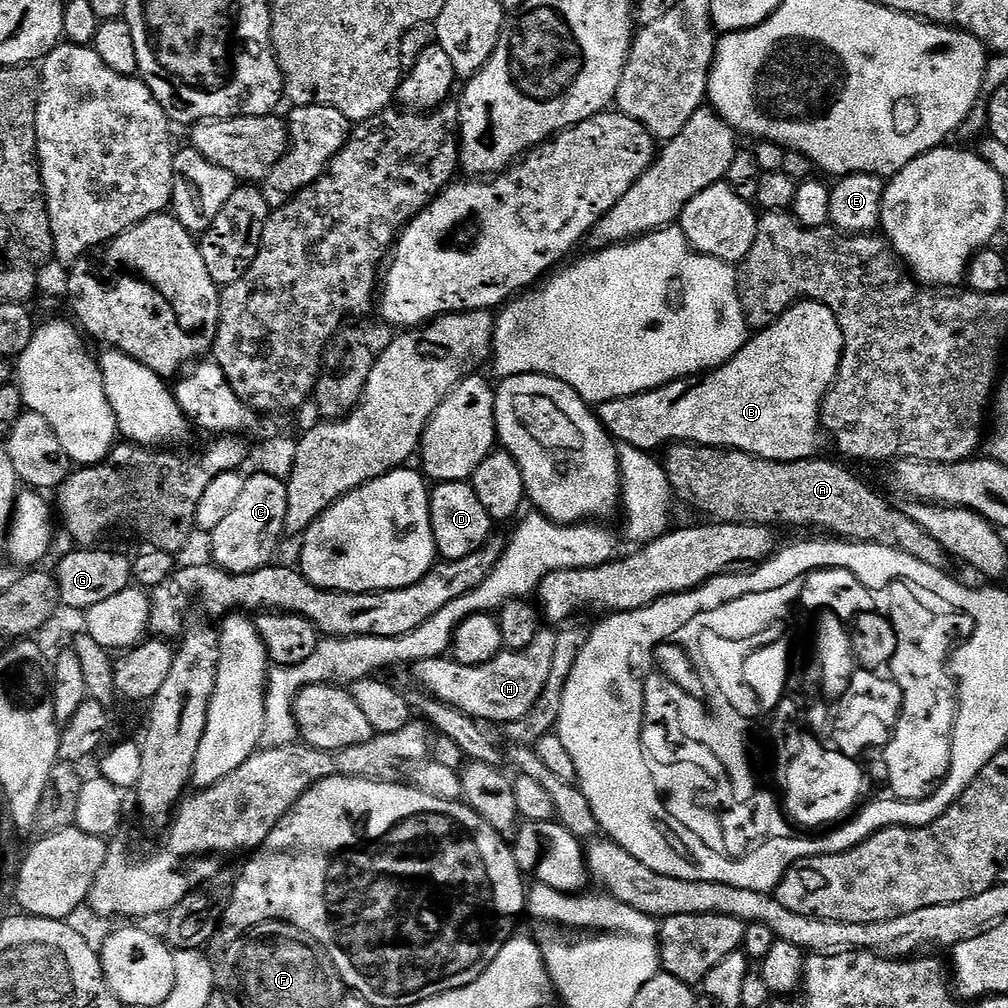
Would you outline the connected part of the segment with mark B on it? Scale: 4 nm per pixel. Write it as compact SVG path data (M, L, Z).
M802 300L787 308L780 319L773 322L768 328L759 329L746 343L742 350L730 362L726 362L721 368L713 368L710 372L701 372L699 376L687 376L684 380L675 380L655 388L649 392L643 392L637 396L627 396L611 400L599 405L598 415L604 423L604 429L612 435L612 439L620 444L629 444L635 448L641 448L643 452L655 453L656 448L663 449L669 444L701 444L711 448L736 448L739 452L745 452L758 458L766 458L774 462L798 462L799 460L811 460L819 457L820 436L822 437L822 425L820 422L820 408L824 404L824 396L832 389L832 383L836 381L836 375L842 362L844 353L844 335L842 326L838 326L838 318L834 318L834 310L817 300Z

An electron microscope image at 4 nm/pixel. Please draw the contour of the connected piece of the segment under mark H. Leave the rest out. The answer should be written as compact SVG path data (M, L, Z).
M542 630L526 650L501 650L490 662L459 664L448 656L426 658L411 665L411 679L434 698L481 722L503 726L521 719L537 702L553 663L556 632Z

